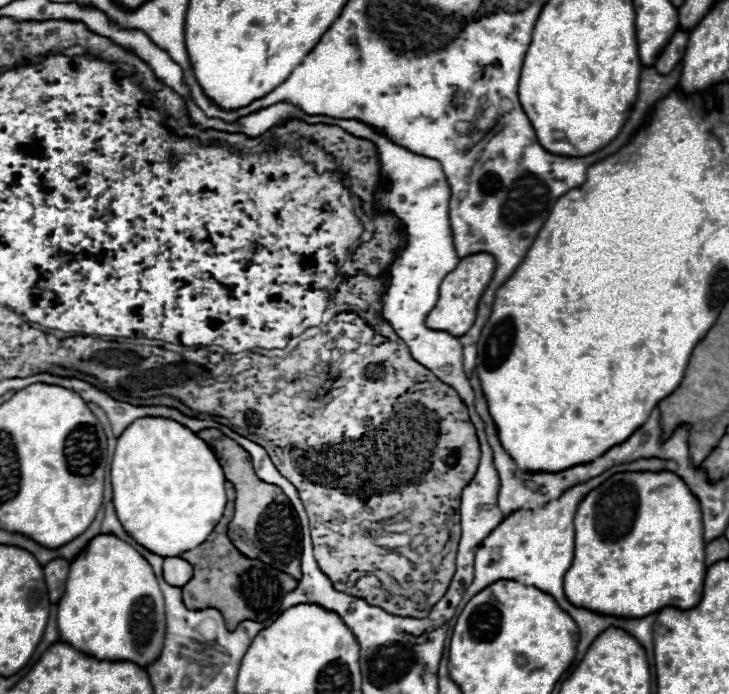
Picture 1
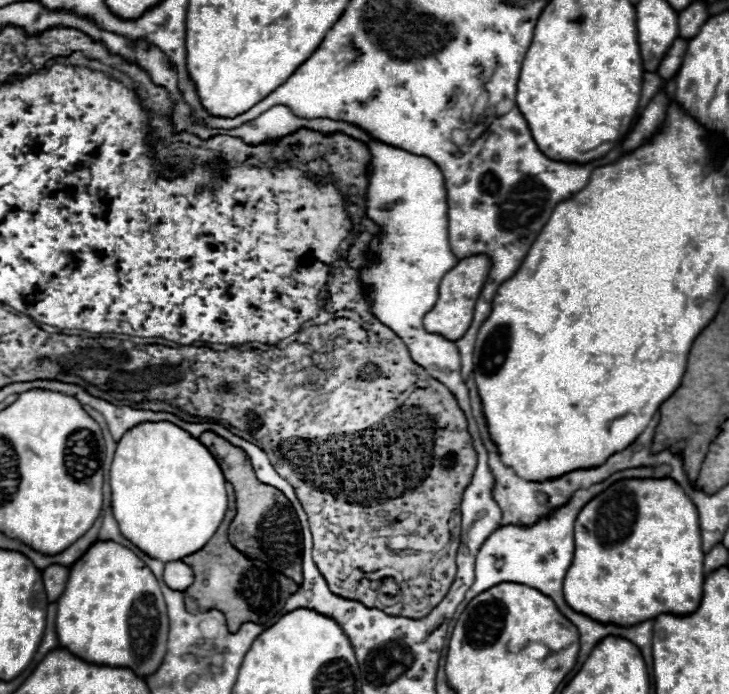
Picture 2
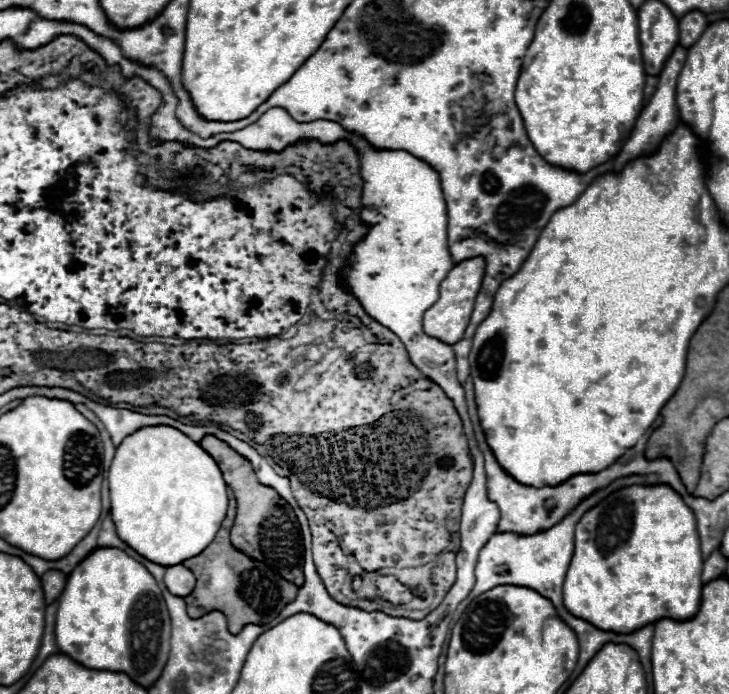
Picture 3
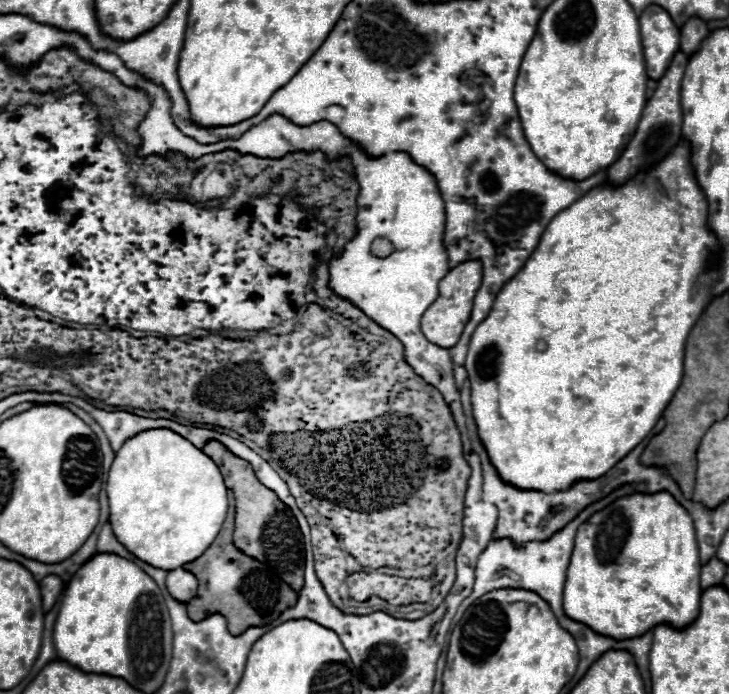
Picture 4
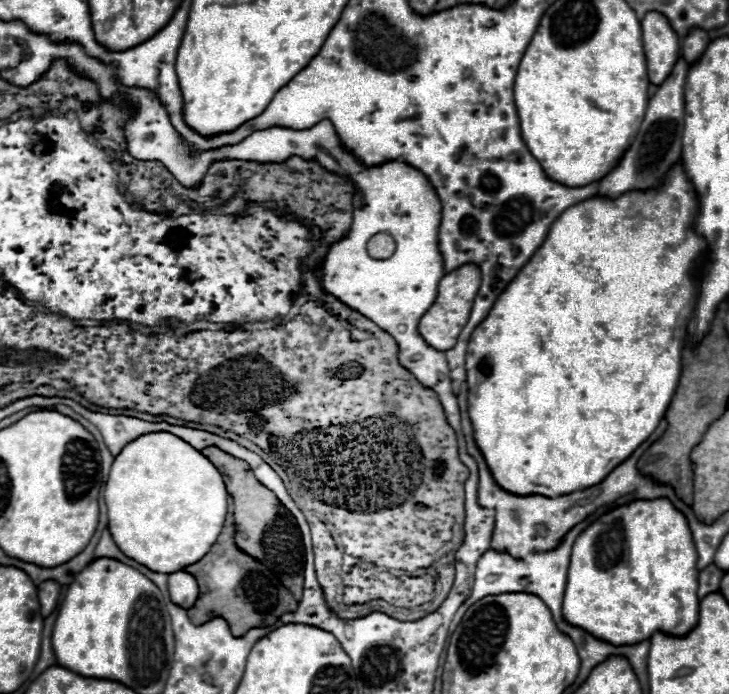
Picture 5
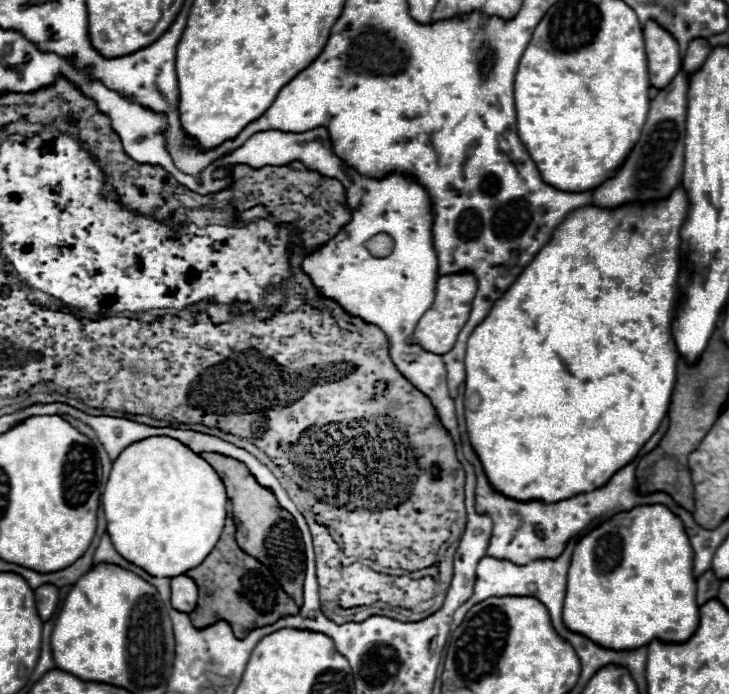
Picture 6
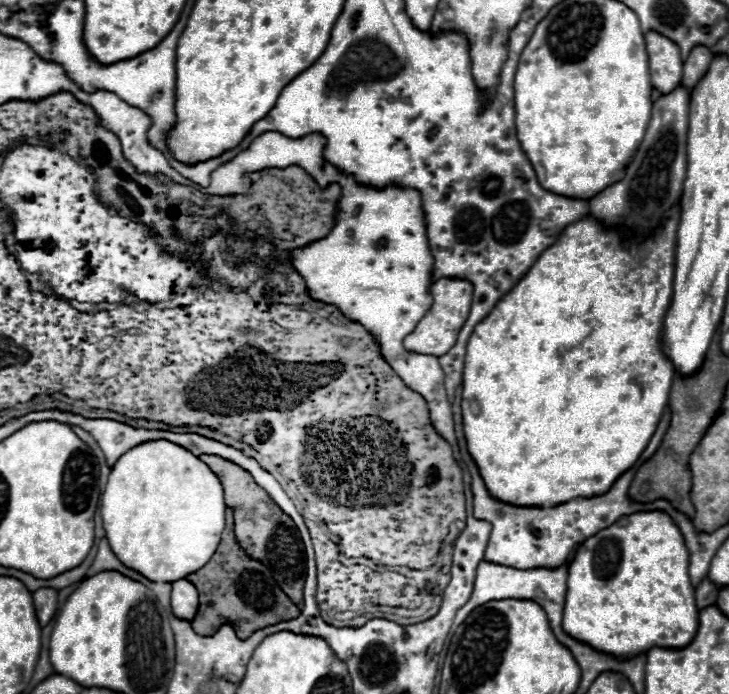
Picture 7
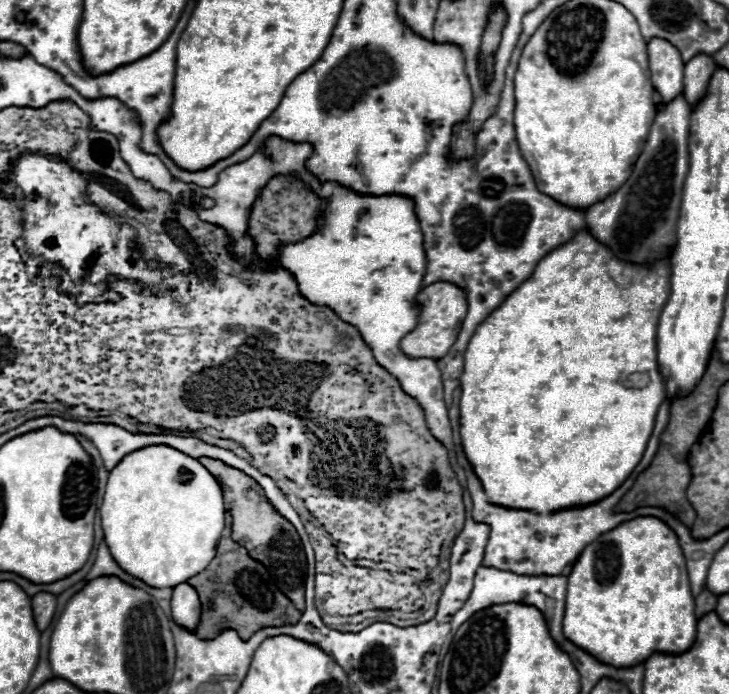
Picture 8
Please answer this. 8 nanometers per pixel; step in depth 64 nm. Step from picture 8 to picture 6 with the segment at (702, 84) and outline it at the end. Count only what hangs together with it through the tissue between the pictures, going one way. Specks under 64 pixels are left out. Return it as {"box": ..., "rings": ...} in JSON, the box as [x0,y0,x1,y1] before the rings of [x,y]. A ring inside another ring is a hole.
{"box":[682,38,710,76],"rings":[[[696,38],[688,44],[686,48],[686,54],[684,54],[684,60],[682,60],[682,66],[684,66],[684,72],[688,76],[692,76],[692,72],[696,72],[704,60],[708,58],[708,52],[710,52],[710,44],[706,38]]]}

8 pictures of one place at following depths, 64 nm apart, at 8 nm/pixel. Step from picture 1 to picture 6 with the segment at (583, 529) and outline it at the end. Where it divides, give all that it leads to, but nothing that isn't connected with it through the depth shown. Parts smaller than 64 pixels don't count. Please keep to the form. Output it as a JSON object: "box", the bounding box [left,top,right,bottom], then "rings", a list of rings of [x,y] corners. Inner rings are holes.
{"box":[562,504,698,648],"rings":[[[652,504],[652,506],[636,506],[628,512],[620,512],[606,520],[604,524],[596,526],[592,532],[582,536],[572,554],[570,562],[570,572],[568,572],[568,586],[566,586],[566,600],[564,600],[564,610],[562,618],[572,632],[584,632],[584,636],[592,636],[592,640],[600,640],[600,644],[608,644],[608,648],[638,648],[640,644],[650,644],[652,640],[664,640],[664,642],[686,642],[698,628],[698,604],[696,604],[696,580],[692,572],[694,564],[694,552],[690,546],[690,540],[686,536],[682,520],[668,512],[666,506],[662,504]]]}

